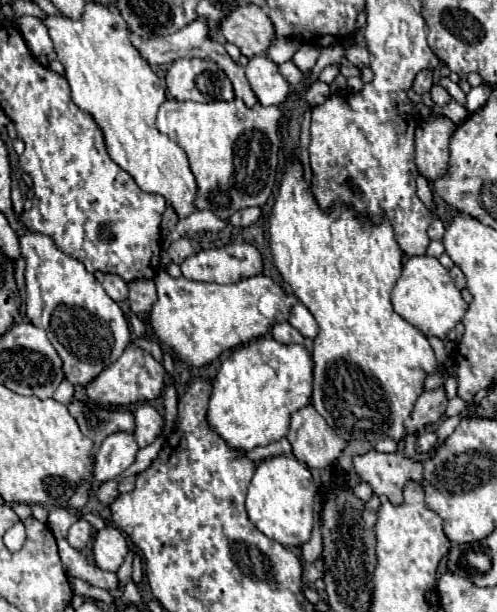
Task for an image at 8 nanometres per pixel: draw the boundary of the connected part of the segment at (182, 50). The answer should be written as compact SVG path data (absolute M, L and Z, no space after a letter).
M194 20L190 22L188 26L184 26L182 30L174 32L174 34L164 34L164 36L154 36L154 38L138 38L138 34L130 34L130 42L134 44L134 48L140 52L140 56L150 64L150 66L160 66L160 64L170 64L178 58L210 58L214 60L222 70L224 74L230 78L230 82L234 84L234 92L236 92L236 98L240 98L246 106L256 106L258 104L258 98L254 98L254 92L250 90L250 84L246 82L246 76L244 76L244 68L240 64L236 64L224 50L224 46L218 42L218 40L212 40L208 36L208 28L204 22L200 20Z

